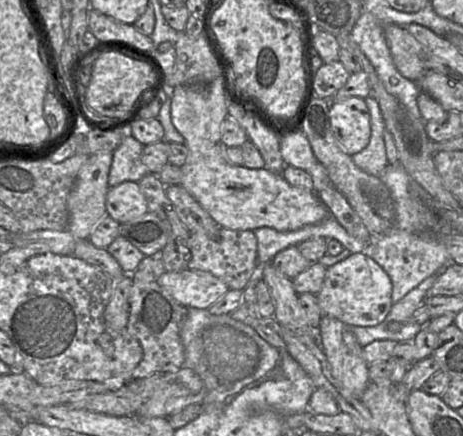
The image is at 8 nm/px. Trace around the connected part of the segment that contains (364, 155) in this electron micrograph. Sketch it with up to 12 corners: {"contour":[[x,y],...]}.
{"contour":[[378,102],[370,114],[368,145],[351,157],[360,169],[382,177],[390,166]]}

